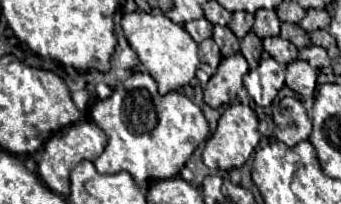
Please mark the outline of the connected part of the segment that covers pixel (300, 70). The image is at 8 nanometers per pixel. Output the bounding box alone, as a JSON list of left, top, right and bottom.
[286,61,318,97]

